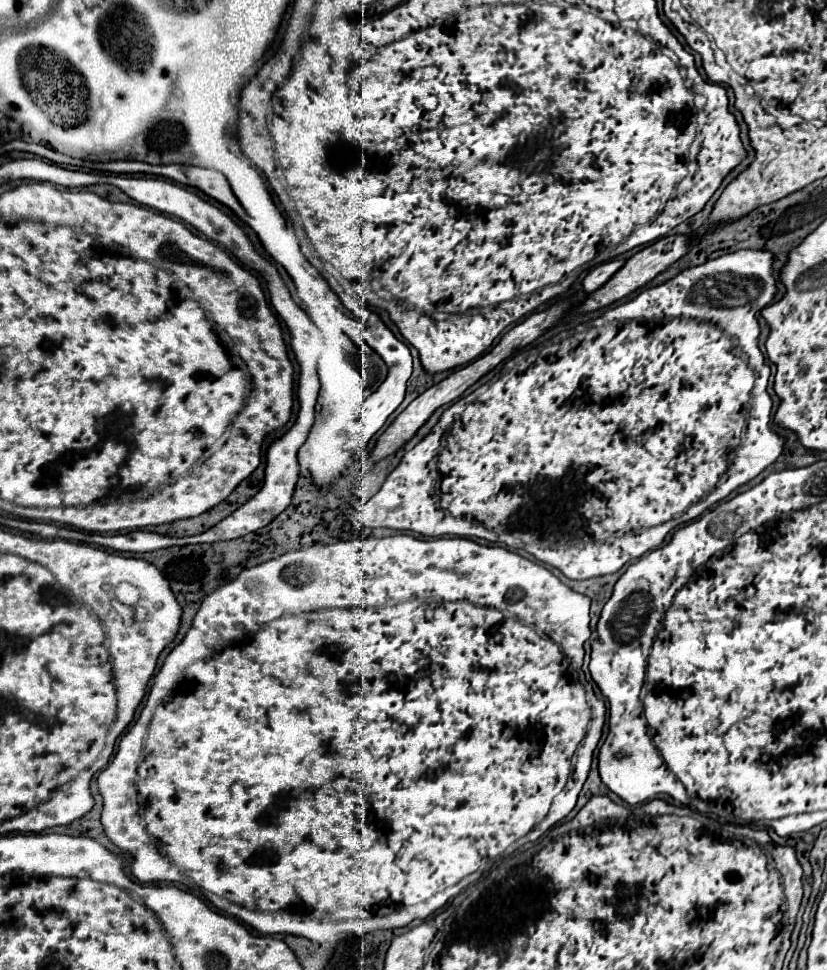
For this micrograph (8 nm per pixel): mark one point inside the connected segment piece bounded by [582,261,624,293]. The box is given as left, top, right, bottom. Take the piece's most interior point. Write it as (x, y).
(599, 275)

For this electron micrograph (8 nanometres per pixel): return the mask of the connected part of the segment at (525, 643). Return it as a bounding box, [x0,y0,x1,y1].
[98,535,607,947]

